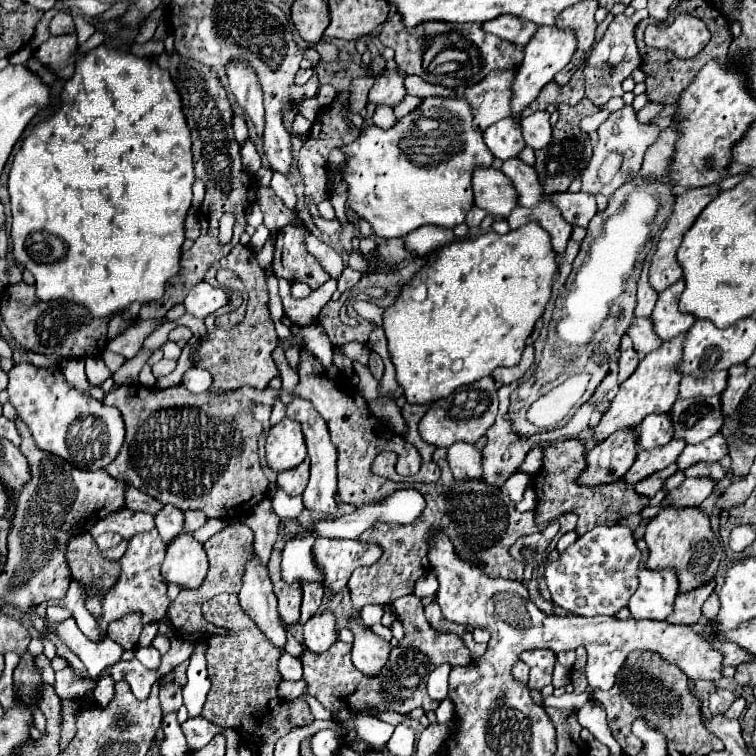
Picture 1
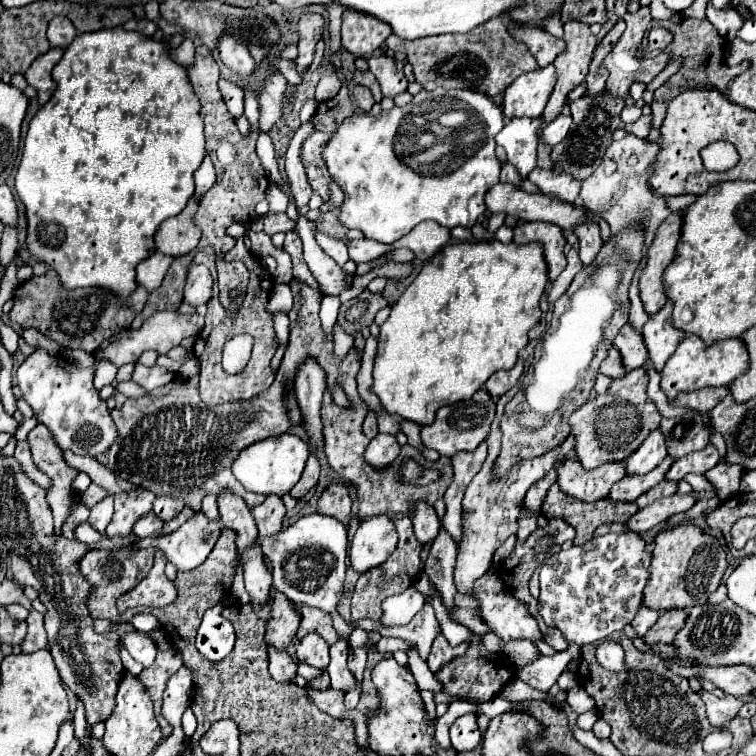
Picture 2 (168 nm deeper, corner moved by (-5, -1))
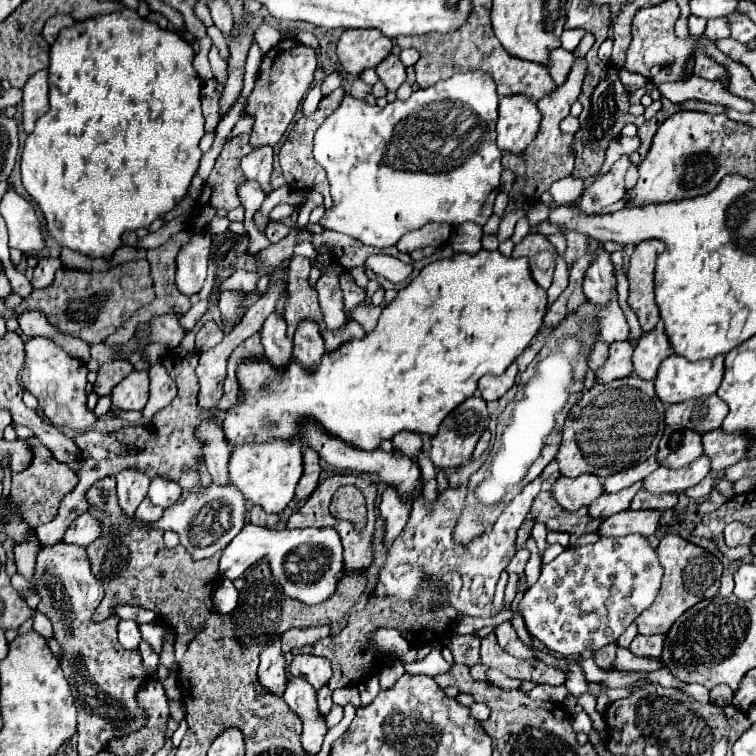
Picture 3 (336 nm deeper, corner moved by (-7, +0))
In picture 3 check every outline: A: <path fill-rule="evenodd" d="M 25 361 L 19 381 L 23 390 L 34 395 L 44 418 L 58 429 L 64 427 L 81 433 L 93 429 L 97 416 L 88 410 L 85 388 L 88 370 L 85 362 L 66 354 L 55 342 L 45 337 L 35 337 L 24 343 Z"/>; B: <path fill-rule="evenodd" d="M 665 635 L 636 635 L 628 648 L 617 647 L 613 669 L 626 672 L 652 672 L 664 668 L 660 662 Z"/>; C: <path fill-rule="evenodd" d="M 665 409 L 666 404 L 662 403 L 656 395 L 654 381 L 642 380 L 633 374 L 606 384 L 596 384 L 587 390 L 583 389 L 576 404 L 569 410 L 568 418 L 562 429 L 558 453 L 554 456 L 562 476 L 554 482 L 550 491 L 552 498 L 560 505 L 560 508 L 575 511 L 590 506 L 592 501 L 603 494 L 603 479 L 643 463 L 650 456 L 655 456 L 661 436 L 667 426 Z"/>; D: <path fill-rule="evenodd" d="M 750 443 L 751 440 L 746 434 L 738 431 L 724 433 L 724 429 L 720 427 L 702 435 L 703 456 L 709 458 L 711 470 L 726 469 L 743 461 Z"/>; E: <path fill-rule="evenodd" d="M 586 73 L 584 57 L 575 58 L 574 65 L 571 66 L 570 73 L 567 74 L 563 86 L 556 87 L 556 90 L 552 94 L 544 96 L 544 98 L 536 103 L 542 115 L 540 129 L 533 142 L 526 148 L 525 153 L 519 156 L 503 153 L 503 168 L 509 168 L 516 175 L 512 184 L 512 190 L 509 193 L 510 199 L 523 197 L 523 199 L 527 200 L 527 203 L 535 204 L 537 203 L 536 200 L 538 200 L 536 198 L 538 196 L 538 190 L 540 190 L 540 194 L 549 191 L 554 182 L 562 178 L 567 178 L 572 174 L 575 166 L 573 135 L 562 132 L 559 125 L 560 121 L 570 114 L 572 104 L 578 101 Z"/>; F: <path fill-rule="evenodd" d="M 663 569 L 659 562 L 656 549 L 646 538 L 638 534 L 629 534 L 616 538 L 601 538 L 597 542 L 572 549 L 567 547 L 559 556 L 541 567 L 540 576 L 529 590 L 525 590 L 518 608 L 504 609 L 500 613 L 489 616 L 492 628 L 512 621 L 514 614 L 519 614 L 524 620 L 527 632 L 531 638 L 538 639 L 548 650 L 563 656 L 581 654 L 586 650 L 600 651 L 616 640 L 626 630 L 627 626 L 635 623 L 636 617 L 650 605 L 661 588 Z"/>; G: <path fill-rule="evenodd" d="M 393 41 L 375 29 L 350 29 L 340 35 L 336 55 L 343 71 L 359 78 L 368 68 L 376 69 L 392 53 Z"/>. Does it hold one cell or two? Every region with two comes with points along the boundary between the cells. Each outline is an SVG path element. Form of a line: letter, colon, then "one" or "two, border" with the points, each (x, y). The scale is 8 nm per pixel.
A: one
B: two, border (627, 649), (635, 655), (659, 659)
C: two, border (562, 476), (576, 477), (586, 472), (603, 478)
D: one
E: one
F: one
G: one

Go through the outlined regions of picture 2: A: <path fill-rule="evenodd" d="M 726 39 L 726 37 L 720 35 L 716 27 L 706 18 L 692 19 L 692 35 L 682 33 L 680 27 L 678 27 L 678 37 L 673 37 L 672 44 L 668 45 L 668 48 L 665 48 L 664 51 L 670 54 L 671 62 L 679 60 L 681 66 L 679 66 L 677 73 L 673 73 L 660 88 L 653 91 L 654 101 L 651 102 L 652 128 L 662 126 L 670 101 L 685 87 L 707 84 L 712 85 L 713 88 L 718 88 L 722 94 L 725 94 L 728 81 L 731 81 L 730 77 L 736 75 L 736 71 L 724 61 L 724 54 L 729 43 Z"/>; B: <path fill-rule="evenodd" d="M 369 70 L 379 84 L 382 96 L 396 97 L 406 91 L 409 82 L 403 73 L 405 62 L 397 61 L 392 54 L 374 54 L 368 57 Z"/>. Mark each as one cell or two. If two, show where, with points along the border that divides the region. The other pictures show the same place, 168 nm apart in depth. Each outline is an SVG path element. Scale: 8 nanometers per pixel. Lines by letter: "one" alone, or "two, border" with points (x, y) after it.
A: one
B: one

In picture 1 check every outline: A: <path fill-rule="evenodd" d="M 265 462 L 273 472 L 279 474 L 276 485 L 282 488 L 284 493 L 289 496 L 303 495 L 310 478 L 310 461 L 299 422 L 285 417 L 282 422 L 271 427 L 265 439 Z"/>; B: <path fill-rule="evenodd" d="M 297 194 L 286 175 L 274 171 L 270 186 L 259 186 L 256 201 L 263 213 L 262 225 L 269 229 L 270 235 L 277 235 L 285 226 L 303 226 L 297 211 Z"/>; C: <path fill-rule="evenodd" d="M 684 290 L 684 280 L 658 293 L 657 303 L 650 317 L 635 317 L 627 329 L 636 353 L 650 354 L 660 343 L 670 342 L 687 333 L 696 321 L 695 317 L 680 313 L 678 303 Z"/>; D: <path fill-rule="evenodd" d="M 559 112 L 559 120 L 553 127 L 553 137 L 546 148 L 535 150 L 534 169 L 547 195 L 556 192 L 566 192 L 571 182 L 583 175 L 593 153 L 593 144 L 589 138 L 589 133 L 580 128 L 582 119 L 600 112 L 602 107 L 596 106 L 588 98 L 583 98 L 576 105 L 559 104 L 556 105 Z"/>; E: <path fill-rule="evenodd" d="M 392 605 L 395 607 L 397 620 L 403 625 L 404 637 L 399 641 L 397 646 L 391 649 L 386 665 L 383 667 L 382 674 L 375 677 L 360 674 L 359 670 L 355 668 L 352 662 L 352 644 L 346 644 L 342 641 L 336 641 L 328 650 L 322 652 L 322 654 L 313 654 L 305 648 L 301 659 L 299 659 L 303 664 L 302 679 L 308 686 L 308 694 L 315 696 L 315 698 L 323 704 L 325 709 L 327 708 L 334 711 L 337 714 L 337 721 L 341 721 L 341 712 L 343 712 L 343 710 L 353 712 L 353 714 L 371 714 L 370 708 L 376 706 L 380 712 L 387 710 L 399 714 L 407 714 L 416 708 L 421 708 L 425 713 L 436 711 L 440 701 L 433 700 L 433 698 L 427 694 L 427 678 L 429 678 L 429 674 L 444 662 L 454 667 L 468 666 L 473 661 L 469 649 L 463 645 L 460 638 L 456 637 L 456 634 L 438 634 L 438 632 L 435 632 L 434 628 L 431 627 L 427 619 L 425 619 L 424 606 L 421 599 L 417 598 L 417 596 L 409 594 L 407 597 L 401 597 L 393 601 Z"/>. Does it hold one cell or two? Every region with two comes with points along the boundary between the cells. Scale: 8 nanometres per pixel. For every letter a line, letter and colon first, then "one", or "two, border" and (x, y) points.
A: two, border (306, 457), (293, 468), (279, 474)
B: two, border (270, 185), (283, 203), (295, 211)
C: two, border (650, 317), (651, 329), (660, 342)
D: one
E: one

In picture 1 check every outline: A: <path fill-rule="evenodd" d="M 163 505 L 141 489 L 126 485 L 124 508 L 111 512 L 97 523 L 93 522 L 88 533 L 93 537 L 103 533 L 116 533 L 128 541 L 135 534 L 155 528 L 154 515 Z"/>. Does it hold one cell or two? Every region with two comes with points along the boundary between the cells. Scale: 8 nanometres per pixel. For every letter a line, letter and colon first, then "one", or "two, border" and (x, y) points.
A: two, border (124, 507), (146, 511), (153, 515)

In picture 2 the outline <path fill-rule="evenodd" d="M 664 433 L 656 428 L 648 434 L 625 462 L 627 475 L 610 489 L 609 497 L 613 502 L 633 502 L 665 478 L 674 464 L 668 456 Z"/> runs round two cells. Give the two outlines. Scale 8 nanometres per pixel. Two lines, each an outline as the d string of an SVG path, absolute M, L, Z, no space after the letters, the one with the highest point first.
M656 428L637 447L636 452L624 460L627 475L645 475L652 471L666 459L667 451L664 433Z
M666 456L660 465L645 475L625 475L610 489L610 499L613 499L613 502L635 501L637 497L662 481L672 464L674 464L673 458Z

